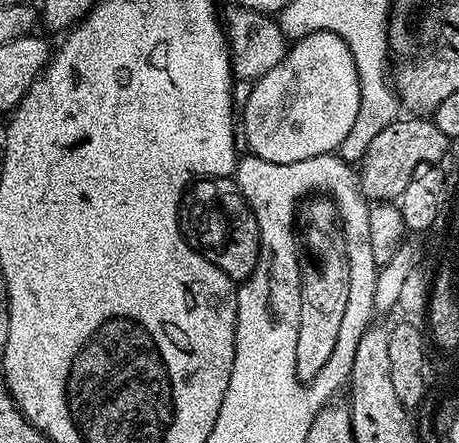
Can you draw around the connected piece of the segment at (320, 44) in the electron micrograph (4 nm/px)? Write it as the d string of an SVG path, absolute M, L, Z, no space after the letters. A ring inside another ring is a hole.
M328 32L310 33L306 37L295 41L287 49L285 56L272 70L265 76L257 79L251 85L252 88L248 92L248 97L244 100L244 132L242 128L242 140L248 143L247 151L253 156L262 158L266 162L274 162L275 164L289 164L290 162L306 162L306 158L318 158L319 156L327 156L335 153L339 149L346 134L349 133L350 128L354 124L354 118L358 115L359 108L359 78L358 71L355 69L354 58L348 49L346 42L338 36L338 34Z

